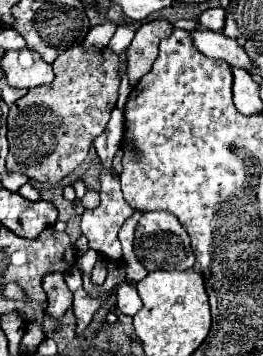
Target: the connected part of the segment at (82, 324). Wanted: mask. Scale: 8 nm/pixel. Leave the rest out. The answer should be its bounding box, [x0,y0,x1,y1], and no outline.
[73,290,107,334]

